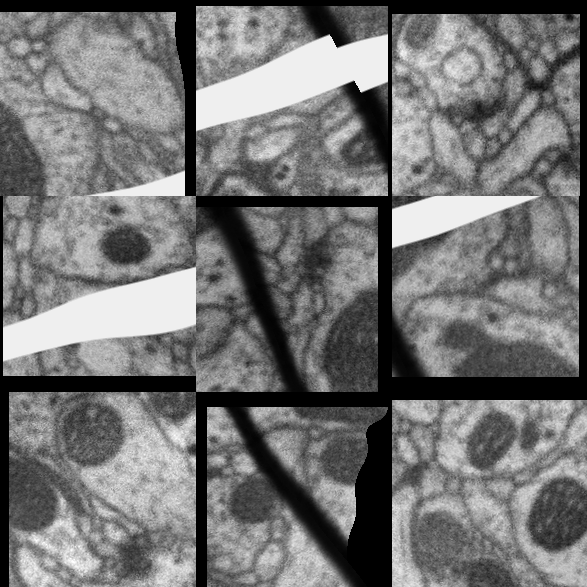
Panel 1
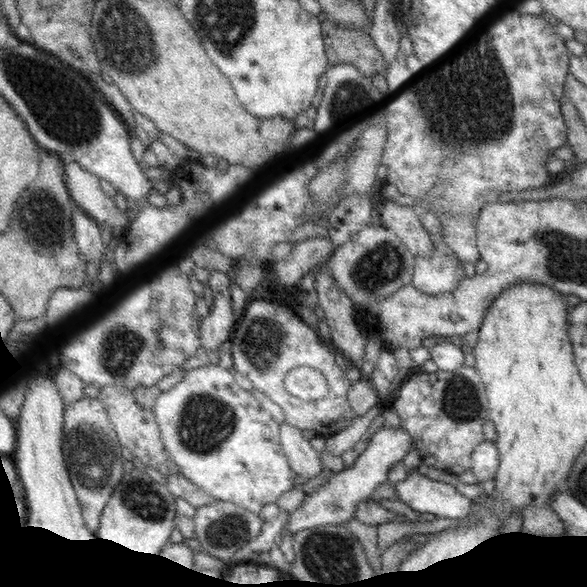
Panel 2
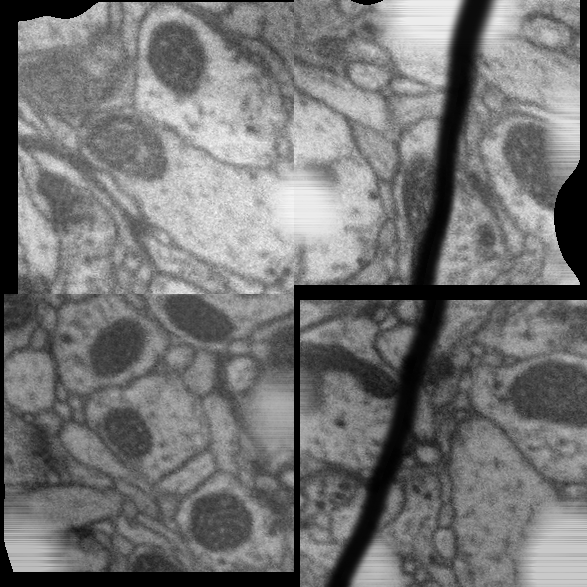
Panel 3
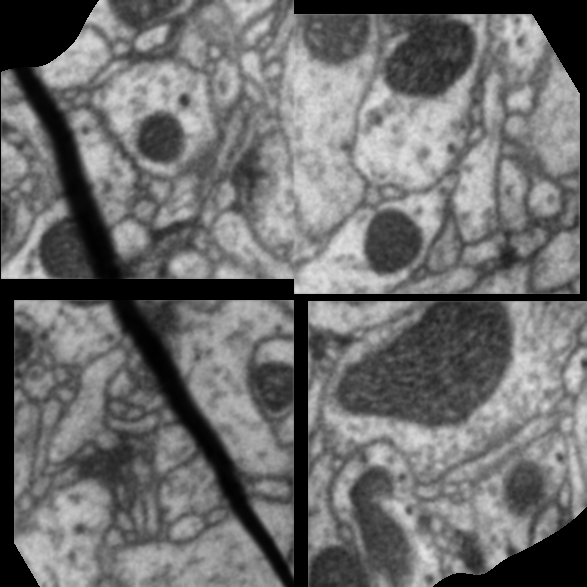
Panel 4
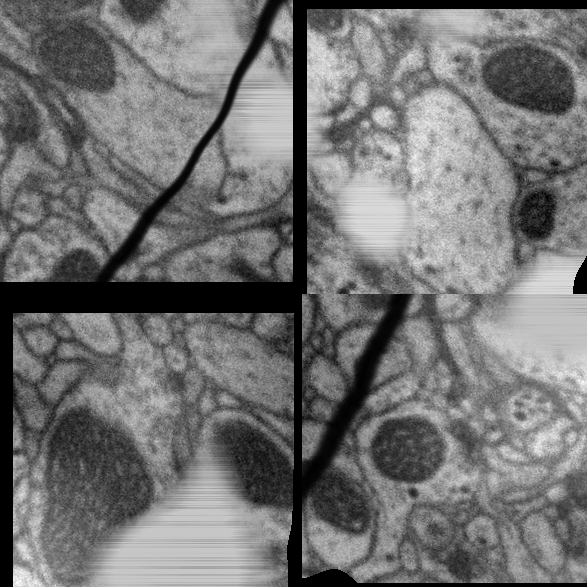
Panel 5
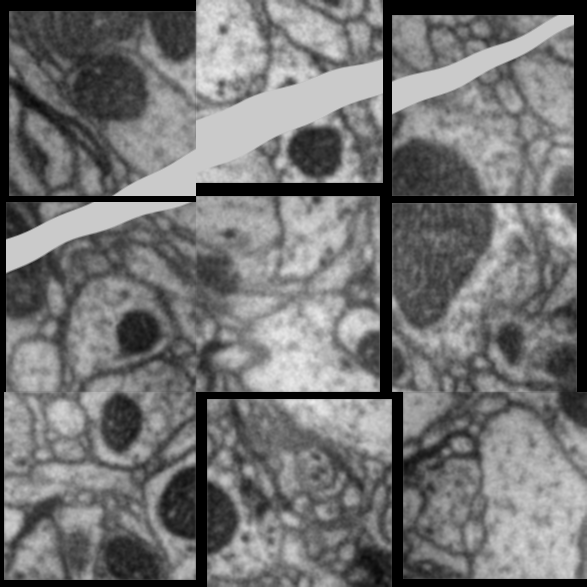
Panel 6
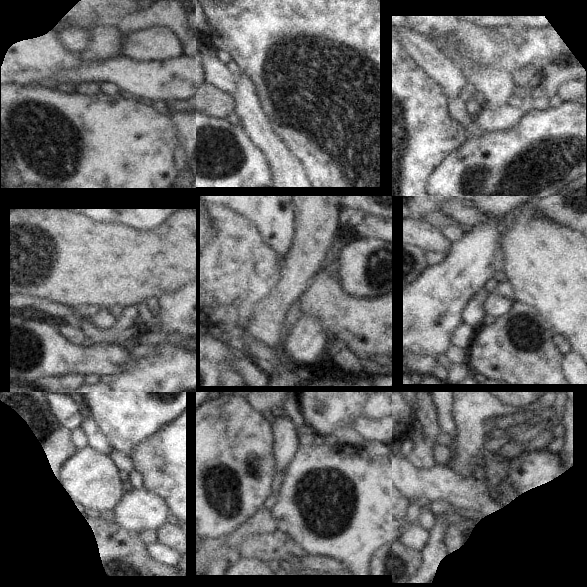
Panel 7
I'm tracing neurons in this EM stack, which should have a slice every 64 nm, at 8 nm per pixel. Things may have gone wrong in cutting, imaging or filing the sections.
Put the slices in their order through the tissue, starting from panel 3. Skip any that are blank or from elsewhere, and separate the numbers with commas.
3, 5, 6, 4, 7, 1, 2

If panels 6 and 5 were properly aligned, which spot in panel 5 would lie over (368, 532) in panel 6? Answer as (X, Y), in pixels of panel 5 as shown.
(582, 467)

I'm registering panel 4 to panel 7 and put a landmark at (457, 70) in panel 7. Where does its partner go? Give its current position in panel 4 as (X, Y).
(491, 480)

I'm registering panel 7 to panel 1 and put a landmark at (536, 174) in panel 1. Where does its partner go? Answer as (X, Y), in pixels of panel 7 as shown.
(493, 441)

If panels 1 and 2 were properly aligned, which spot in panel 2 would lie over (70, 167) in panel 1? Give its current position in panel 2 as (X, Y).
(535, 85)

